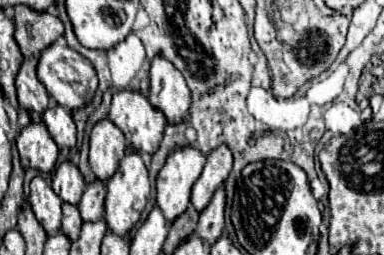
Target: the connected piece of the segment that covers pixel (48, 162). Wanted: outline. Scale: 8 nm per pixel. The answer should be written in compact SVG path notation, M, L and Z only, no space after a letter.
M31 121L17 137L17 151L21 155L23 169L39 169L43 173L49 173L55 167L59 147L51 139L47 127L43 121L35 123Z

